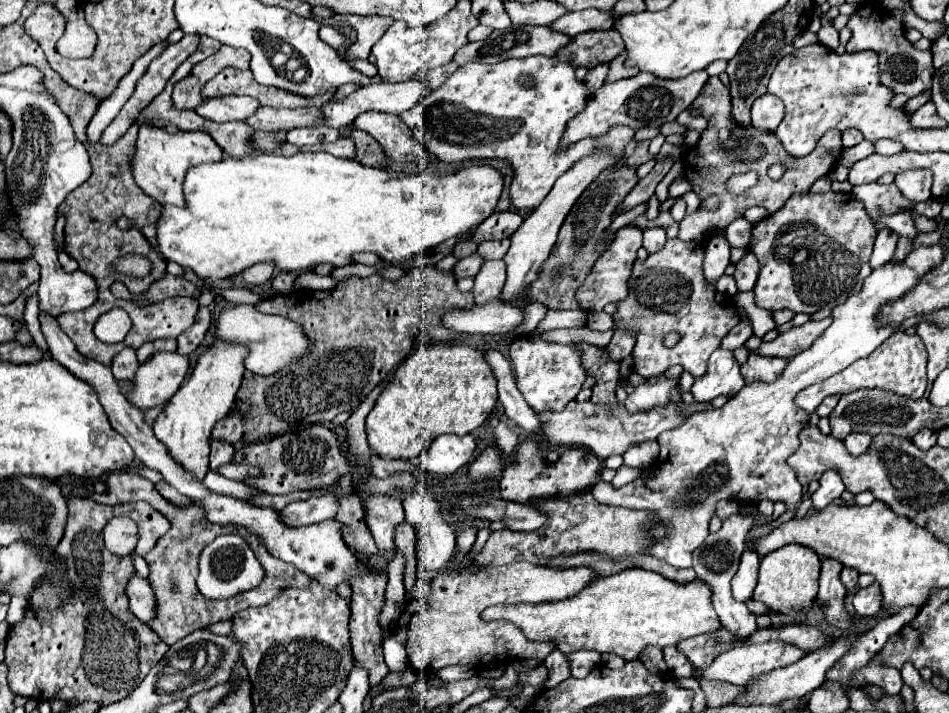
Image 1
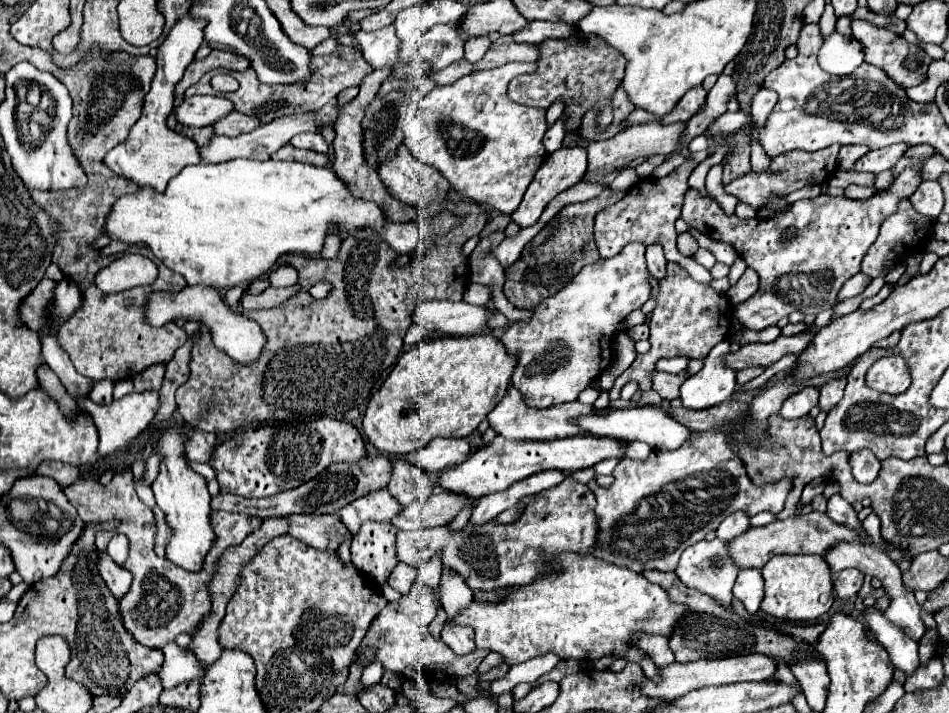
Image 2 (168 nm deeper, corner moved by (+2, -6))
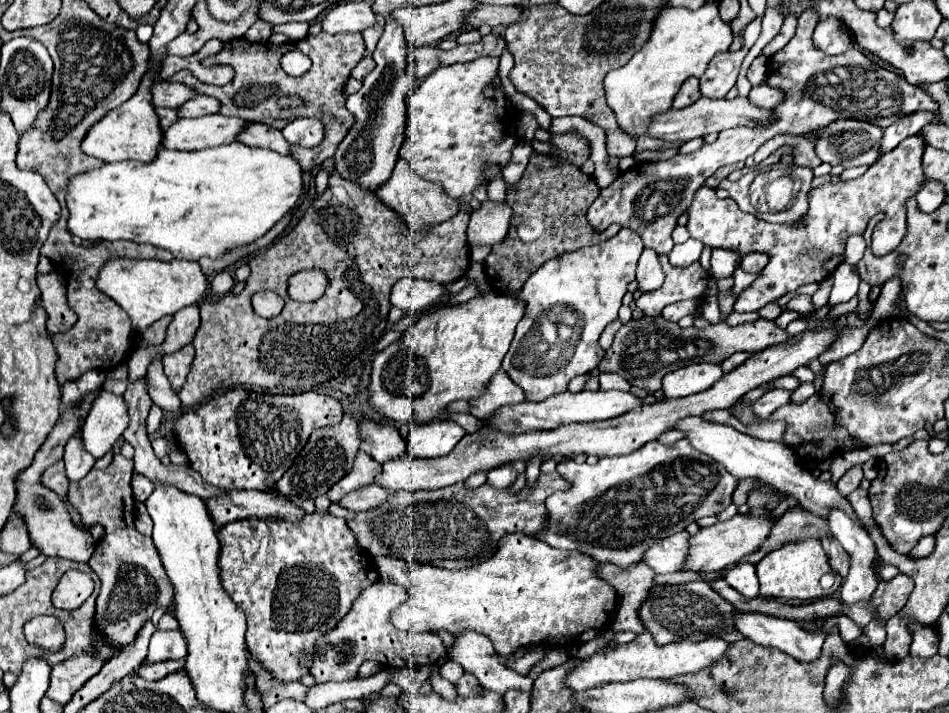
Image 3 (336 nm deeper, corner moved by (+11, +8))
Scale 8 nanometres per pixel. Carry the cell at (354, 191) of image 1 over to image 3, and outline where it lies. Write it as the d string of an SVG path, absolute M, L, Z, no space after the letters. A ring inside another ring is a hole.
M233 142L233 144L225 144L225 146L217 146L217 148L205 148L205 150L195 150L195 152L179 152L179 150L161 150L159 156L149 162L113 162L113 164L105 164L97 170L89 170L81 176L75 176L69 184L67 190L67 206L69 206L69 232L83 238L83 240L133 240L133 242L147 242L153 244L157 248L169 250L177 260L199 260L203 256L209 256L213 260L221 258L223 254L235 250L235 248L243 248L253 244L257 238L261 238L267 230L271 230L283 216L289 214L289 210L299 202L301 194L303 194L303 172L301 166L297 164L297 160L293 156L281 156L277 152L265 150L265 148L251 148L247 144L241 142Z

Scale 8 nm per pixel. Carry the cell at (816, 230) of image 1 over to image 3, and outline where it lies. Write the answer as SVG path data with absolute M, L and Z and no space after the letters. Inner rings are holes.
M919 136L905 138L893 152L883 154L877 164L857 178L847 182L827 182L809 192L807 214L795 224L771 224L761 218L741 212L733 200L719 200L715 190L703 186L695 192L691 206L687 208L687 230L691 238L701 240L709 248L729 248L743 254L761 252L769 256L769 264L761 270L757 280L745 288L735 300L735 312L757 312L769 302L779 300L785 294L797 292L797 288L823 282L845 260L845 244L853 234L863 234L867 222L877 212L889 212L889 216L905 218L905 202L911 198L925 180L921 168L923 140Z

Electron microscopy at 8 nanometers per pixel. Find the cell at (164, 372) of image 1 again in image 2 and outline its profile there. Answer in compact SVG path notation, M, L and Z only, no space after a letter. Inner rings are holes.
M158 392L152 394L128 394L120 400L114 400L110 404L96 404L88 398L74 398L84 410L88 410L88 414L94 420L94 426L98 430L98 454L100 460L108 458L114 452L120 452L124 448L130 448L134 444L134 440L146 430L146 426L150 424L150 420L154 418L156 410L158 410Z

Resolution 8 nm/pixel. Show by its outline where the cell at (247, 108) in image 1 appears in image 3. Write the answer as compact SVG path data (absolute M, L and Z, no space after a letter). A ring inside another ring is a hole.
M161 80L161 84L153 86L153 106L155 108L163 108L163 106L179 108L181 104L189 102L191 96L197 96L197 92L187 84L169 84Z

